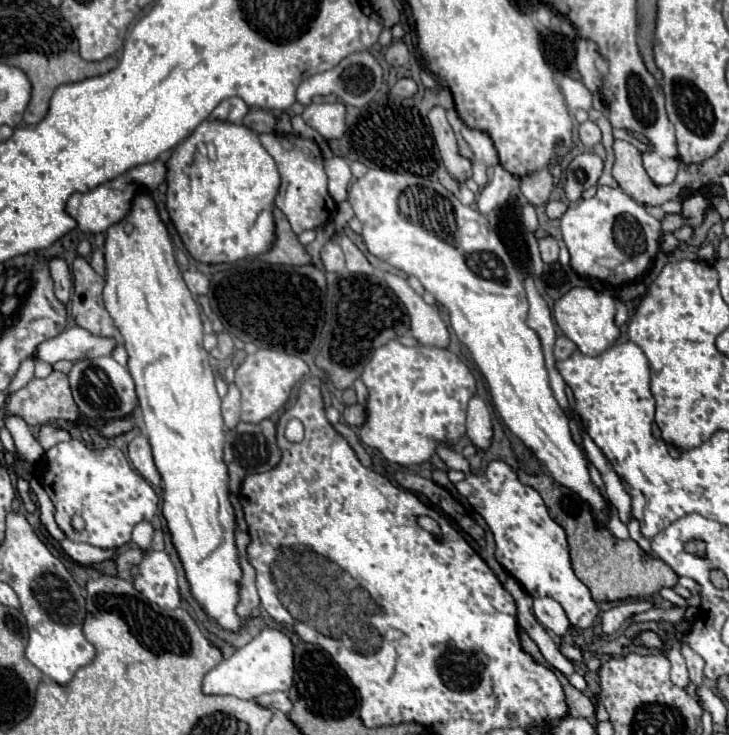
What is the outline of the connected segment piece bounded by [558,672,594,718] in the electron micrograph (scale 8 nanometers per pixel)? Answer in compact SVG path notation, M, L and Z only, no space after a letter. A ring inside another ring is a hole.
M558 672L558 680L564 686L566 692L566 704L568 704L568 716L574 718L592 718L594 716L594 704L588 696L584 696L580 690L576 690L560 672Z

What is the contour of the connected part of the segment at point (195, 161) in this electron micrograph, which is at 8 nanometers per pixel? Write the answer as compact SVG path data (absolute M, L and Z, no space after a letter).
M204 120L166 162L166 208L186 250L196 262L222 264L270 250L274 242L272 206L280 176L258 134L242 124Z

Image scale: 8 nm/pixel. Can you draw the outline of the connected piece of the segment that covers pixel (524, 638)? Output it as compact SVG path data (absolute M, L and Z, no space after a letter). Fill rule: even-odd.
M522 632L522 634L520 634L520 642L522 642L522 648L524 648L524 652L526 652L526 654L530 654L538 664L548 666L548 662L542 658L542 654L540 654L538 646L528 638L528 634L526 634L526 632Z

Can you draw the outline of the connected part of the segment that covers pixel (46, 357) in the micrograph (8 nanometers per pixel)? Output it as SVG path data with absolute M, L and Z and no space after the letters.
M72 326L66 328L62 334L56 338L46 340L36 348L38 360L44 360L48 364L54 364L58 360L82 360L82 358L98 358L98 356L112 356L116 348L114 338L104 338L104 336L94 336L86 332L84 328Z

